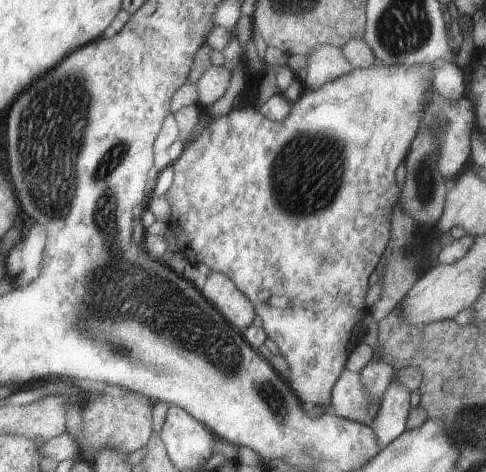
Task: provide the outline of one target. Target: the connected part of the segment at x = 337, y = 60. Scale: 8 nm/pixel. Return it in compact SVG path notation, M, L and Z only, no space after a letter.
M330 44L316 47L306 58L307 77L303 85L312 90L348 74L353 69L341 47Z

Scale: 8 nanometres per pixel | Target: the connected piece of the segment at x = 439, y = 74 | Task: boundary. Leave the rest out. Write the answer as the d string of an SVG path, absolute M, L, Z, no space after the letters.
M440 60L432 63L432 87L448 102L456 104L456 100L465 97L463 75L462 70L452 62Z

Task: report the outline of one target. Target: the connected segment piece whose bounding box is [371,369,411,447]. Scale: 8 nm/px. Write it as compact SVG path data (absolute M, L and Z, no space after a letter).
M394 369L394 376L390 380L390 386L384 392L380 403L380 412L376 414L371 426L380 447L390 444L407 430L406 420L411 408L411 392L406 386L396 382L396 372L398 372L398 369Z

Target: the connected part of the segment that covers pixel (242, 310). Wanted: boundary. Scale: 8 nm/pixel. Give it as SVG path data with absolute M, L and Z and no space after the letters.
M212 271L200 291L204 298L239 331L248 328L254 322L255 308L252 302L225 274Z

